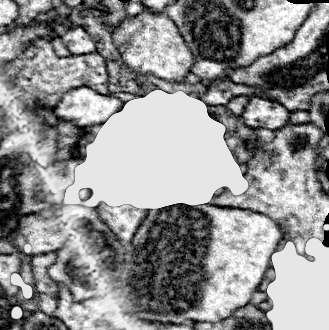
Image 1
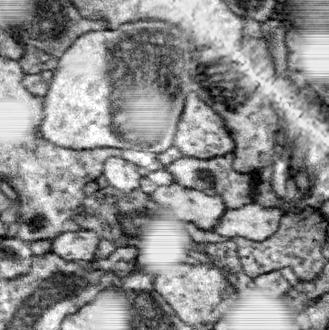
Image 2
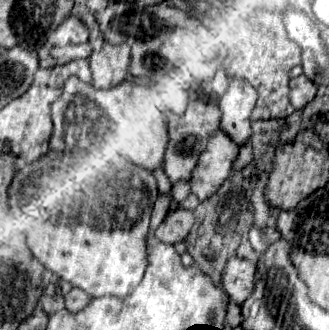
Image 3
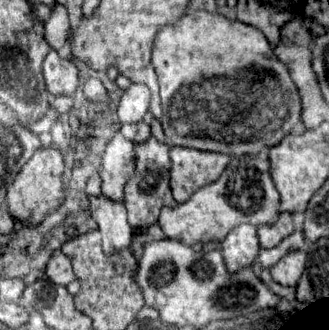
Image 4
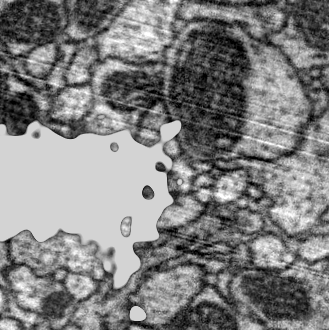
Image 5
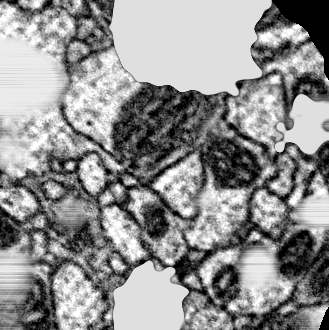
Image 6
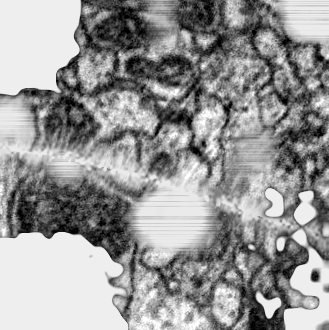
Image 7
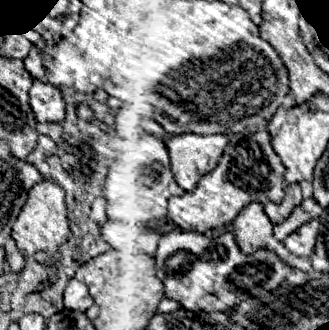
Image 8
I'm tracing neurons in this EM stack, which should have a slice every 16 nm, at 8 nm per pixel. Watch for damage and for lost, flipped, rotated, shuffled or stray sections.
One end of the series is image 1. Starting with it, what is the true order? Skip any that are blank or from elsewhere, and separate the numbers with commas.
1, 2, 7, 3, 8, 6, 4, 5

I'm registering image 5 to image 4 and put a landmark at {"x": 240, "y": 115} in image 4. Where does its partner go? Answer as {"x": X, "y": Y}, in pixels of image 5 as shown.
{"x": 200, "y": 82}

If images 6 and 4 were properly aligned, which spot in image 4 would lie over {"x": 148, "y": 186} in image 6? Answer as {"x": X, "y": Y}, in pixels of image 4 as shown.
{"x": 167, "y": 150}

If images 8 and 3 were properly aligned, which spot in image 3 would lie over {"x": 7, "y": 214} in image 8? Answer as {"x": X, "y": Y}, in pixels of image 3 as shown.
{"x": 325, "y": 198}

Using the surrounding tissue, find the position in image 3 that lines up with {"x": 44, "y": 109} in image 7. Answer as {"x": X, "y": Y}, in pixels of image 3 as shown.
{"x": 58, "y": 102}

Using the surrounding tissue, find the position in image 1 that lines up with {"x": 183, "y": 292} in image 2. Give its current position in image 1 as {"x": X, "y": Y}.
{"x": 167, "y": 49}

